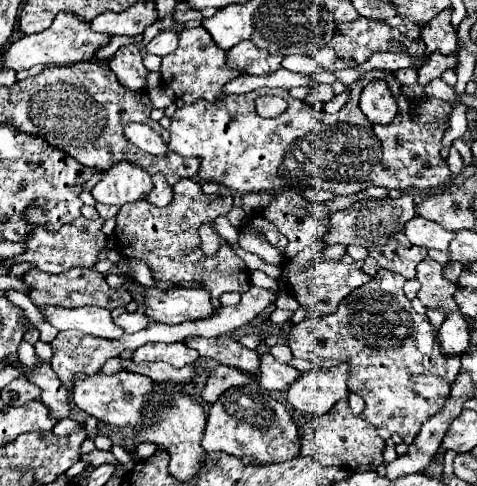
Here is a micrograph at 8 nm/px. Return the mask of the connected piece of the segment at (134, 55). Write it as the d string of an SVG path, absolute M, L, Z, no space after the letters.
M140 43L124 45L116 51L116 55L110 59L110 69L116 73L118 81L134 91L146 89L146 77L148 69L142 63L144 55L140 49Z

